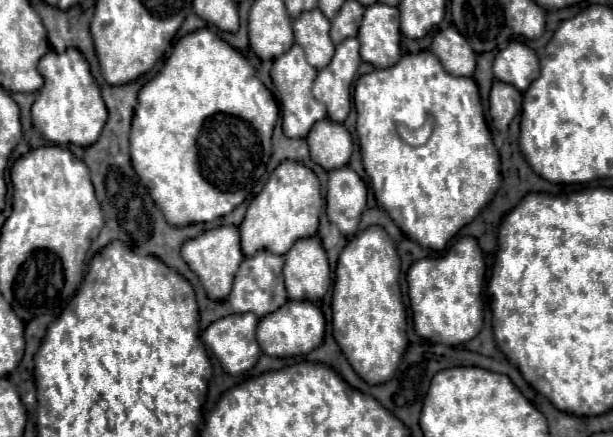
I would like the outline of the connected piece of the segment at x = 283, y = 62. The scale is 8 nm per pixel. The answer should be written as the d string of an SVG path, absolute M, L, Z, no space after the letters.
M292 45L284 55L274 59L270 77L276 87L280 107L282 107L282 131L286 137L306 137L310 127L318 119L326 117L326 107L322 103L318 103L312 95L312 83L316 79L316 73L318 71L306 63L304 51L298 45Z

